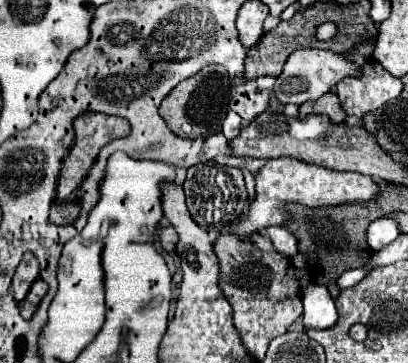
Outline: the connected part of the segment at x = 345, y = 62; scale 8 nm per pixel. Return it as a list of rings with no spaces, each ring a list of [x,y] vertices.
[[[365,42],[365,46],[359,46],[351,50],[349,54],[335,54],[329,50],[319,50],[319,48],[295,50],[287,58],[283,72],[277,76],[277,82],[273,86],[273,96],[281,104],[297,104],[297,106],[305,104],[307,100],[319,100],[325,92],[329,92],[345,76],[359,76],[359,68],[371,58],[373,48],[375,48],[373,44]]]

